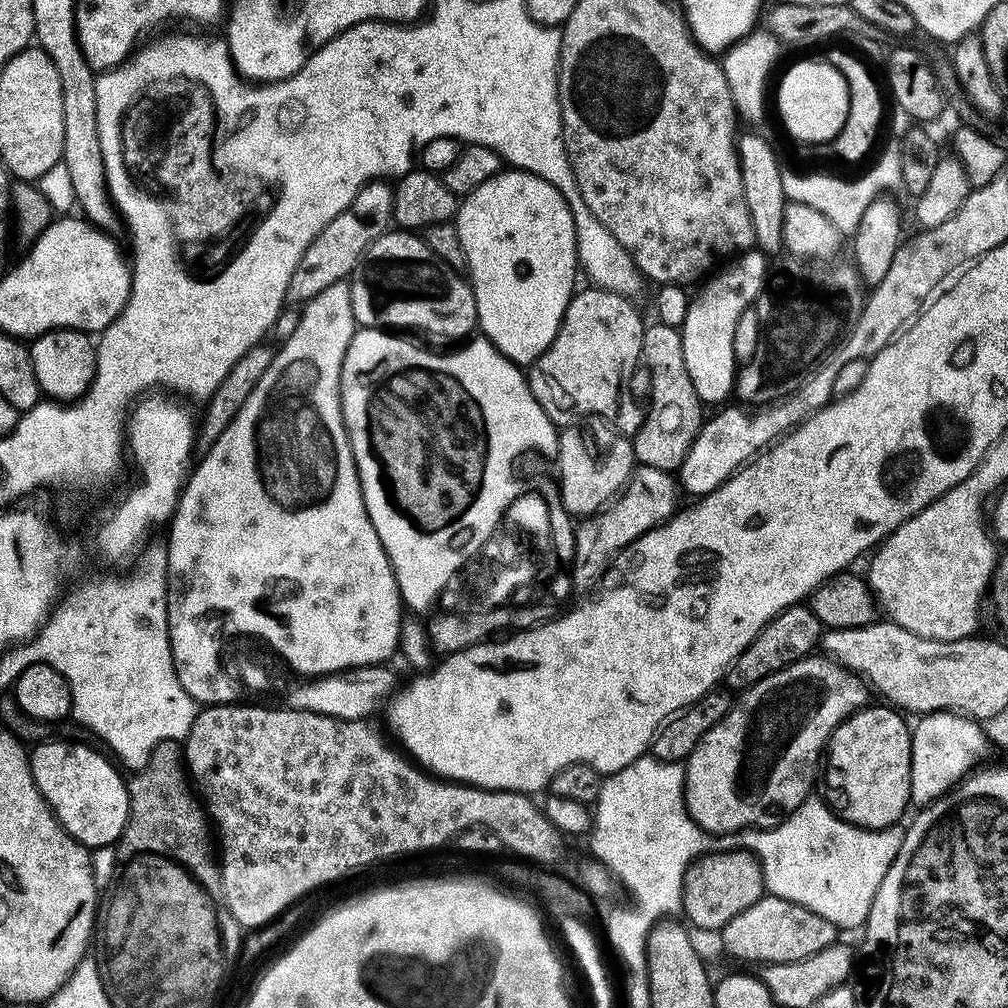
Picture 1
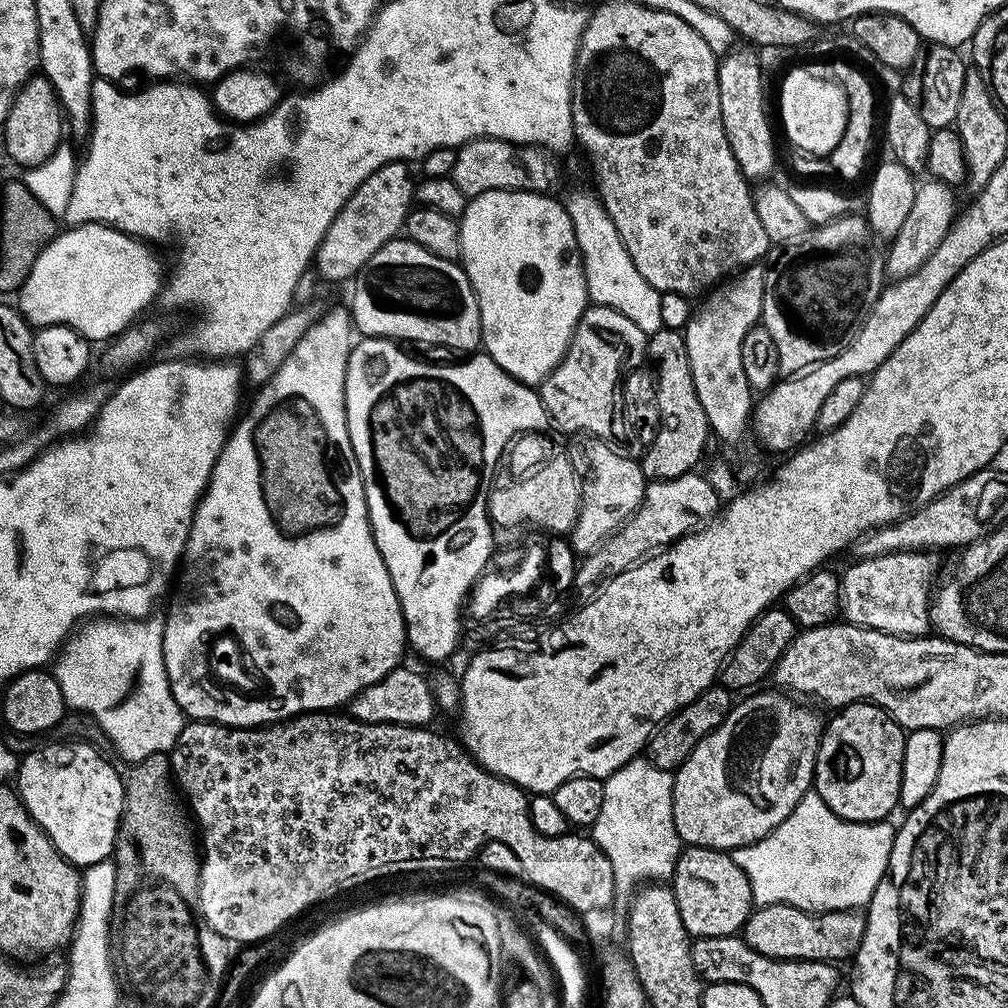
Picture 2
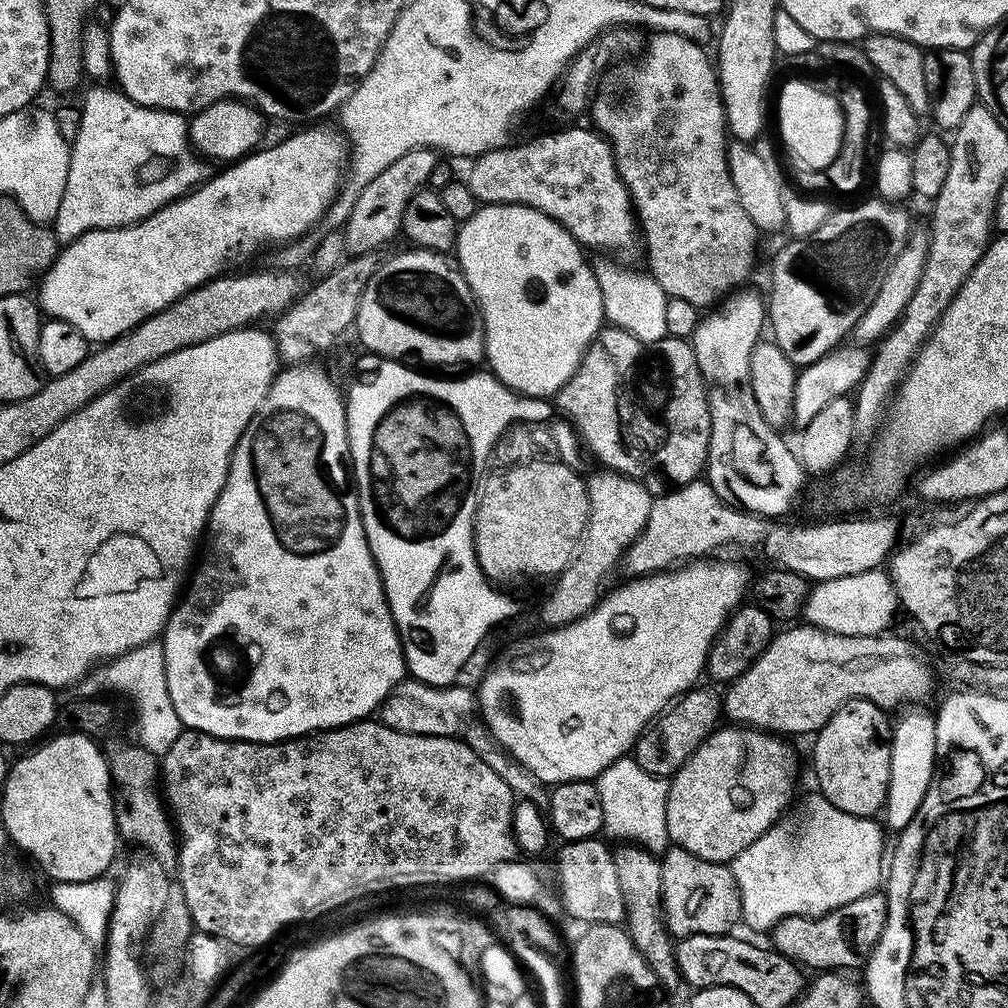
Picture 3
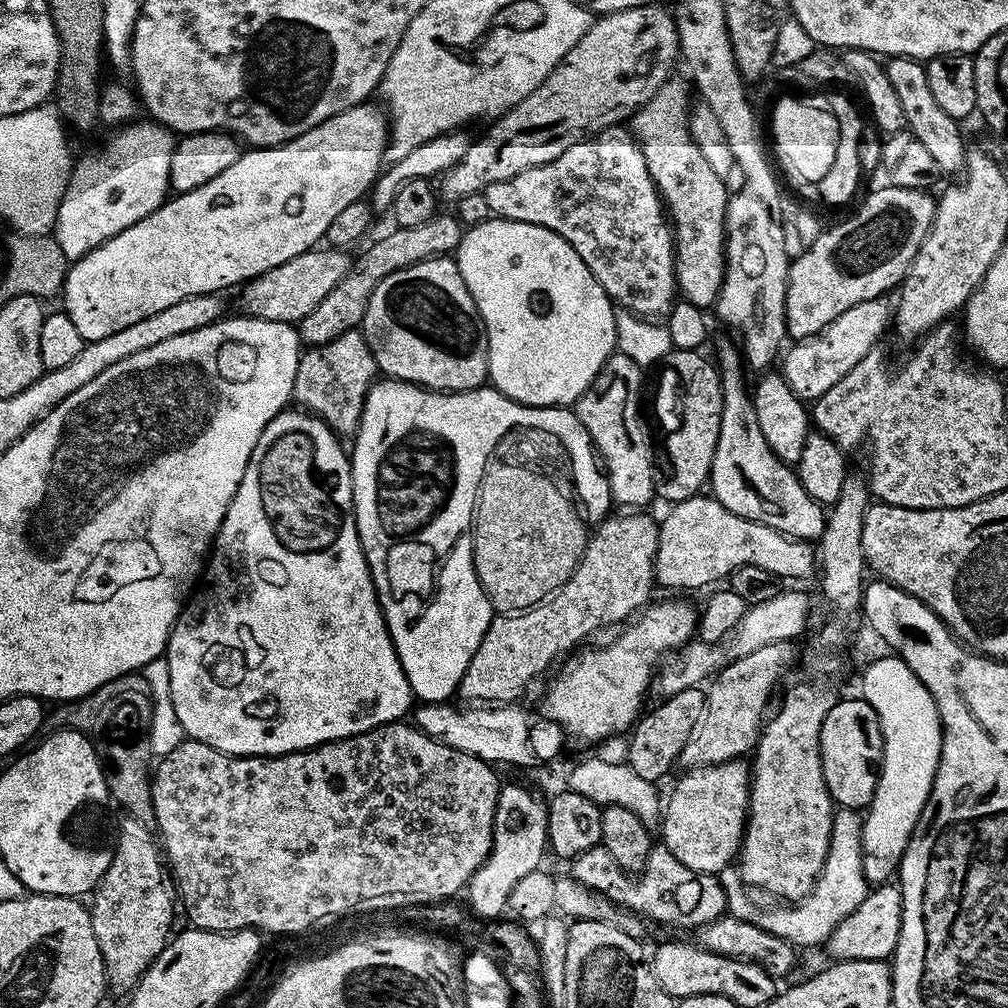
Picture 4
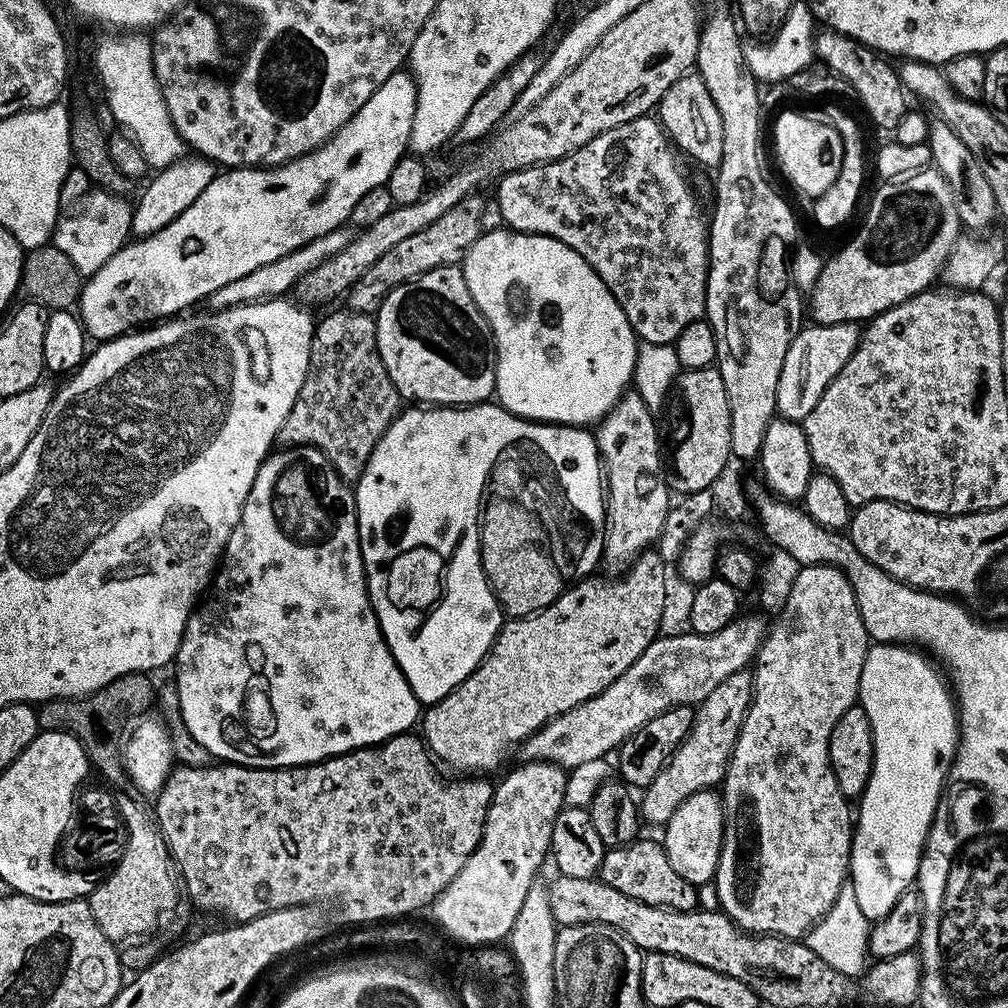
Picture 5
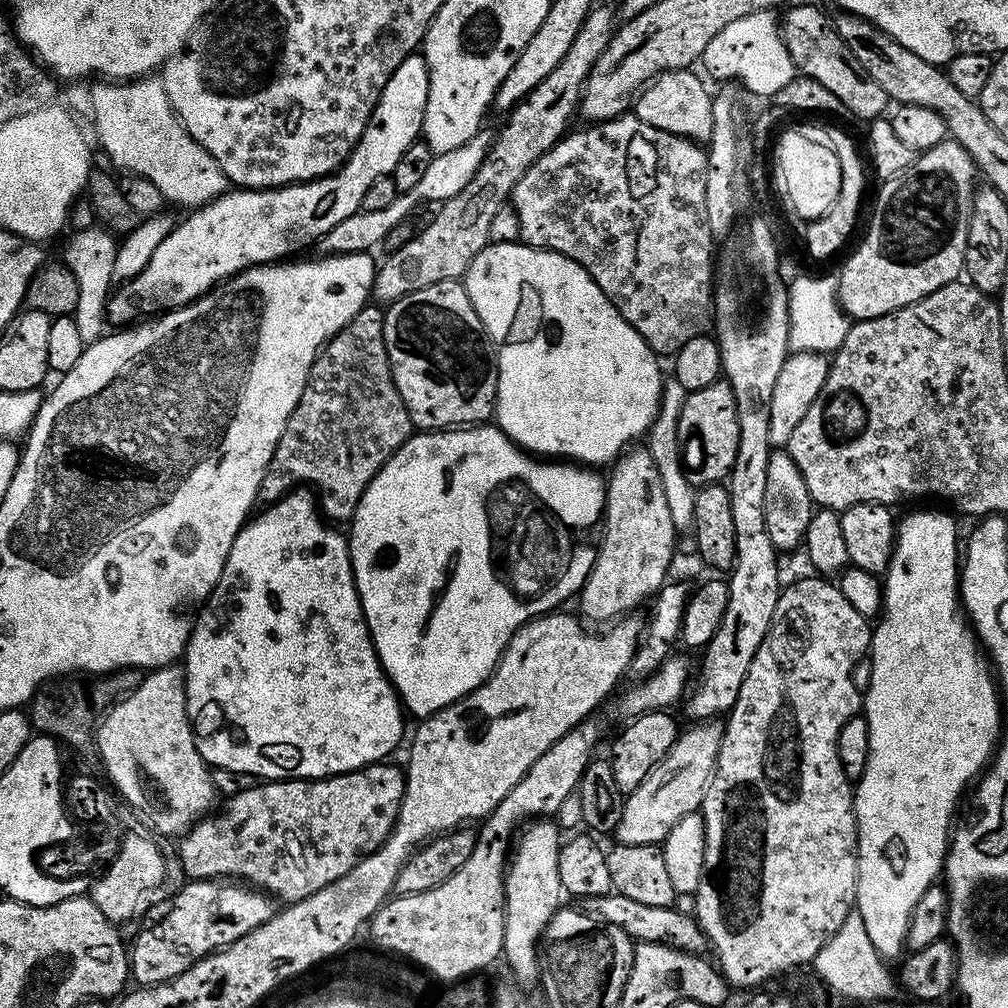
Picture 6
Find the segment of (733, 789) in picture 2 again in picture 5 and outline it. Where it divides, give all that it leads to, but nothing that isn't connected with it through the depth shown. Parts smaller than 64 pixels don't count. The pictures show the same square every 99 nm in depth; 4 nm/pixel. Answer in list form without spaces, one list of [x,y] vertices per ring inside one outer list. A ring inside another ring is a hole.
[[[715,791],[690,794],[690,798],[686,798],[686,802],[682,802],[674,814],[670,814],[662,832],[666,858],[670,858],[670,866],[674,866],[675,872],[682,874],[686,882],[703,886],[707,880],[709,883],[715,877],[724,833],[724,801]]]

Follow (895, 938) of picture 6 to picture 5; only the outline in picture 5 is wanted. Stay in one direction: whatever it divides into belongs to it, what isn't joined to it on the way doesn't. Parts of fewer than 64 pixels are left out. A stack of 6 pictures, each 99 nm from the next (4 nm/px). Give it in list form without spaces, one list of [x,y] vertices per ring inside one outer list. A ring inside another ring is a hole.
[[[873,643],[862,666],[858,704],[872,727],[874,758],[870,782],[858,800],[860,812],[858,808],[854,816],[850,887],[869,922],[882,921],[884,916],[890,914],[900,896],[913,887],[924,853],[924,843],[944,791],[952,759],[956,756],[958,709],[953,693],[939,671],[941,669],[923,651],[902,644]]]

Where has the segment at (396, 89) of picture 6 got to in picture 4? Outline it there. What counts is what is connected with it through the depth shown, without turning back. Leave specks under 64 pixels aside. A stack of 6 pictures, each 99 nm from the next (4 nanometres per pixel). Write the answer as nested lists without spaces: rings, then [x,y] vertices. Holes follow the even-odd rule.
[[[365,102],[326,118],[326,122],[314,126],[314,130],[306,130],[306,134],[285,144],[279,144],[273,148],[252,148],[241,151],[238,162],[234,162],[234,166],[222,170],[222,174],[218,174],[218,178],[210,178],[210,182],[189,192],[173,195],[142,222],[134,222],[134,226],[122,230],[122,234],[110,238],[105,244],[98,245],[97,248],[92,248],[90,254],[86,254],[81,260],[75,261],[69,267],[62,291],[63,311],[67,312],[70,322],[74,322],[74,326],[78,326],[78,334],[82,334],[85,342],[101,340],[108,337],[109,334],[118,334],[118,330],[123,330],[125,326],[134,326],[134,322],[142,322],[142,318],[150,318],[150,314],[158,314],[158,310],[166,310],[166,306],[174,306],[174,302],[182,302],[182,298],[201,296],[207,292],[223,293],[225,291],[223,288],[232,288],[235,284],[237,286],[243,285],[256,276],[261,276],[264,272],[274,270],[274,266],[282,266],[282,262],[290,262],[290,258],[298,258],[298,254],[313,251],[325,239],[330,222],[333,222],[334,218],[346,209],[346,206],[350,206],[356,201],[363,201],[369,195],[372,185],[376,183],[376,177],[382,171],[390,139],[390,124],[385,113],[381,109],[380,112],[372,105],[372,102]]]

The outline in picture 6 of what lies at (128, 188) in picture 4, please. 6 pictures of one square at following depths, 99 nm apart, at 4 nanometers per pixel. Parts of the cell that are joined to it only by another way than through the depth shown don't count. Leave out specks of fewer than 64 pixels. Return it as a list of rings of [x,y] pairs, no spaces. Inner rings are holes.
[[[84,228],[68,240],[64,248],[63,263],[73,272],[78,282],[78,304],[74,313],[78,322],[78,331],[85,342],[99,340],[106,332],[106,305],[114,288],[114,254],[118,240],[108,228]]]

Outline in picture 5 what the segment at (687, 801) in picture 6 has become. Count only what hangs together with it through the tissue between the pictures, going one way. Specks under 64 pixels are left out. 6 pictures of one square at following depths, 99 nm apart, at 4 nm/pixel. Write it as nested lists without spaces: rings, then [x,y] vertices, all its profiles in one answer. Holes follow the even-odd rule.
[[[748,670],[730,674],[726,682],[718,682],[713,692],[706,694],[704,701],[695,709],[688,737],[676,747],[658,778],[654,778],[654,782],[650,782],[650,786],[643,789],[639,797],[640,815],[647,823],[649,820],[657,826],[667,824],[670,814],[674,814],[674,810],[678,810],[678,806],[682,806],[690,794],[715,789],[723,781],[751,701],[752,673]]]

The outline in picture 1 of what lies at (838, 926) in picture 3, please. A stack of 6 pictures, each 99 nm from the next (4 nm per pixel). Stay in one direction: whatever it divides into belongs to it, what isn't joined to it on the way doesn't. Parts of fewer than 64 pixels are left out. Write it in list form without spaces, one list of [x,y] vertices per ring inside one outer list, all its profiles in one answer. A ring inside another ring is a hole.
[[[771,894],[761,896],[754,906],[742,910],[742,914],[734,914],[734,918],[730,918],[730,922],[726,922],[726,926],[718,932],[725,950],[734,959],[745,960],[755,966],[810,958],[810,954],[818,954],[818,950],[826,950],[826,946],[837,943],[836,935],[836,924],[822,918],[822,914],[814,914],[801,904]]]

